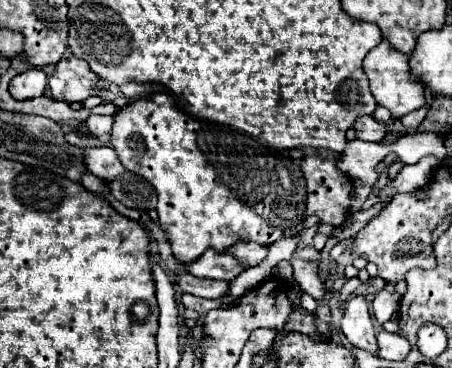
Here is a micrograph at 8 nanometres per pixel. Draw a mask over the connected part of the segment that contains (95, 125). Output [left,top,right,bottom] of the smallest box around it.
[85,115,113,137]

